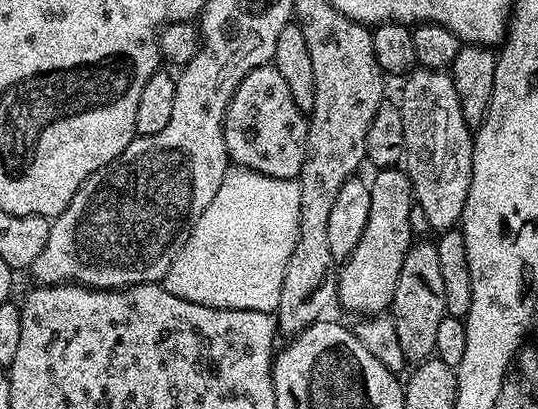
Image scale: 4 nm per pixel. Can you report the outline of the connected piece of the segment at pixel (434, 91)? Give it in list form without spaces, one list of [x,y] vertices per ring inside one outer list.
[[[414,68],[404,78],[399,104],[403,115],[403,168],[409,176],[413,188],[413,200],[427,215],[430,230],[444,231],[454,228],[463,215],[467,203],[467,191],[471,187],[471,167],[473,166],[473,133],[463,119],[463,107],[455,91],[455,83],[448,72],[439,69]]]

